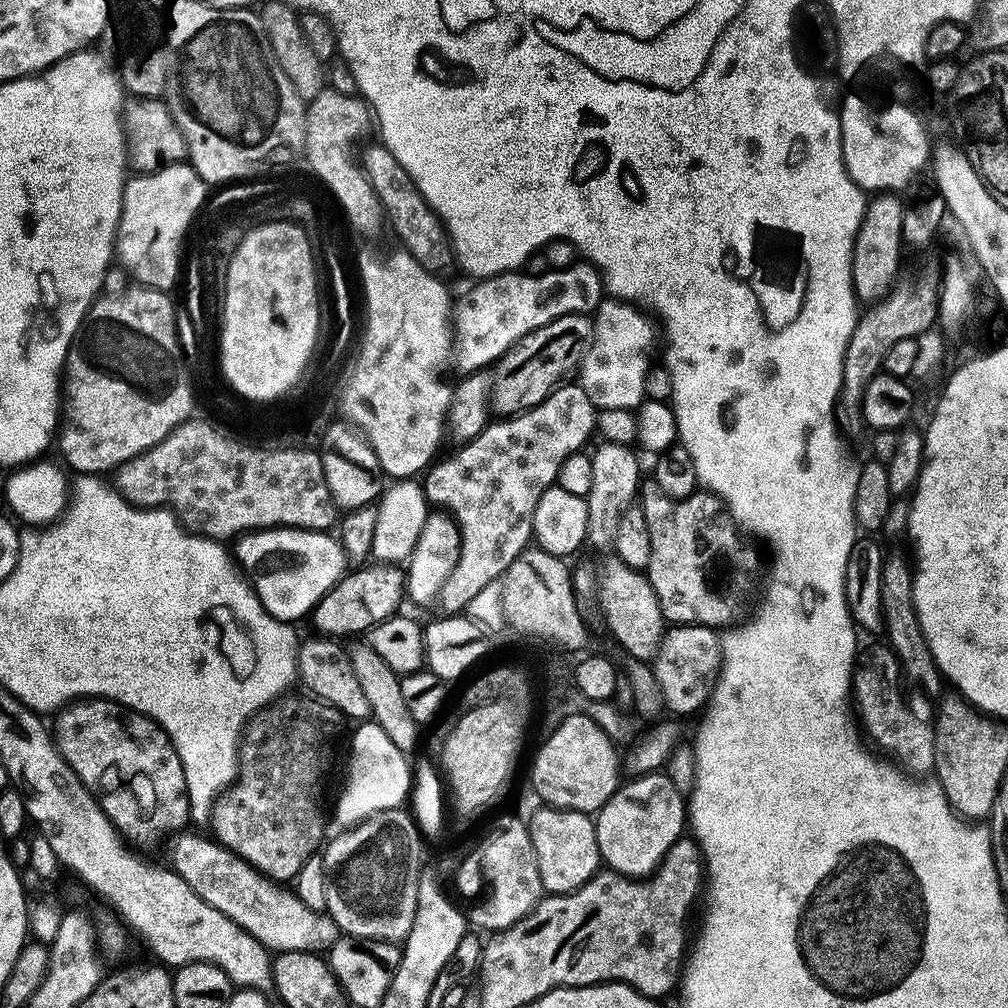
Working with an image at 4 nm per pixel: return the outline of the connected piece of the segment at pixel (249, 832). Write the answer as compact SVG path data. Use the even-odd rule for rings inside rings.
M285 694L276 701L275 704L259 712L257 716L252 717L248 722L248 727L244 729L244 738L240 741L240 772L236 775L236 780L231 788L227 788L223 794L216 800L216 805L212 807L212 818L210 821L211 835L221 847L228 849L235 856L239 856L245 864L255 868L261 876L272 882L278 880L295 881L296 875L310 862L310 858L317 855L325 847L326 837L329 835L328 824L330 828L330 816L324 813L324 799L328 796L328 775L332 772L332 759L336 752L332 749L332 743L340 736L340 731L346 725L344 717L337 708L331 708L329 704L324 704L321 700L304 696L292 696Z

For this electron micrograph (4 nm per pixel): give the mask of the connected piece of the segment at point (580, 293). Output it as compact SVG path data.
M578 262L573 268L561 272L544 270L541 276L524 276L520 272L508 272L505 276L492 276L489 280L479 281L464 297L454 304L454 364L464 374L473 374L491 369L512 348L520 344L528 335L534 334L551 323L558 322L567 315L591 317L599 312L606 299L604 278L600 269L587 262Z

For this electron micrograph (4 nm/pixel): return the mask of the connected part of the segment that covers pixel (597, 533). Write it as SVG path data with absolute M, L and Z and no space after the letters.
M610 443L601 447L592 460L590 490L586 492L590 510L588 544L598 550L611 551L615 547L622 518L637 503L642 479L640 480L640 460L635 449Z

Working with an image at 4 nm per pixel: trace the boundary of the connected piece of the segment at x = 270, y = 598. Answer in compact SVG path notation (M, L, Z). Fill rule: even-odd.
M274 529L259 533L258 540L260 540L260 584L258 583L258 591L260 593L260 601L272 617L278 618L279 621L282 621L284 623L291 624L298 624L298 621L300 621L304 617L306 617L307 619L313 613L317 605L321 603L322 599L324 599L327 594L331 593L331 591L335 589L335 587L337 587L341 580L347 575L347 552L344 551L343 545L337 539L335 541L332 536L333 535L327 533L295 529Z

